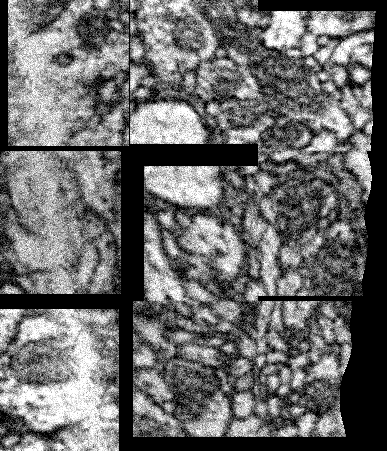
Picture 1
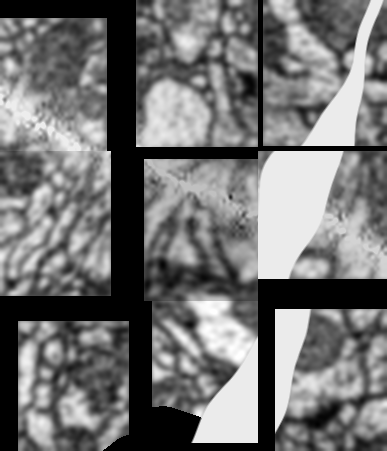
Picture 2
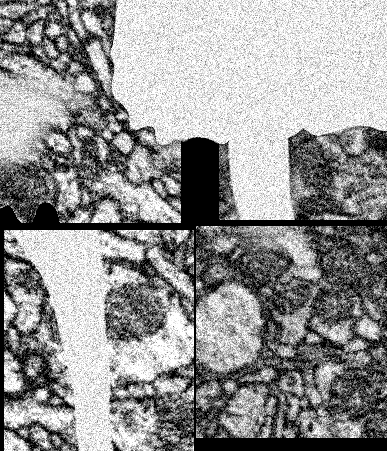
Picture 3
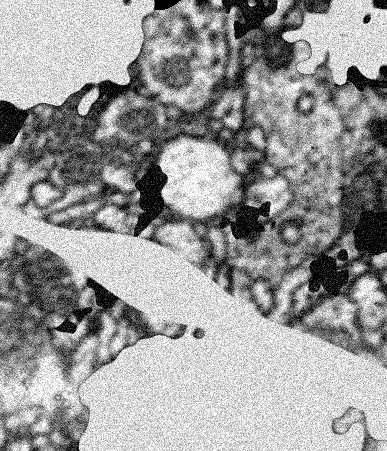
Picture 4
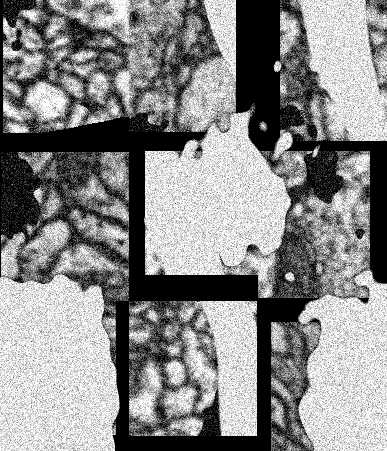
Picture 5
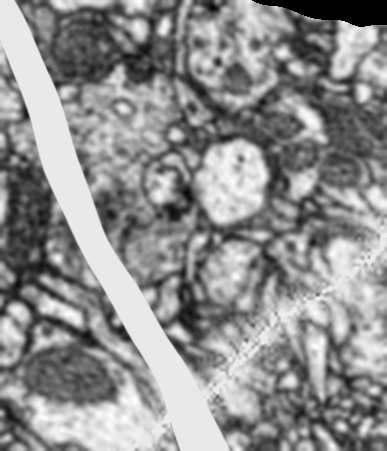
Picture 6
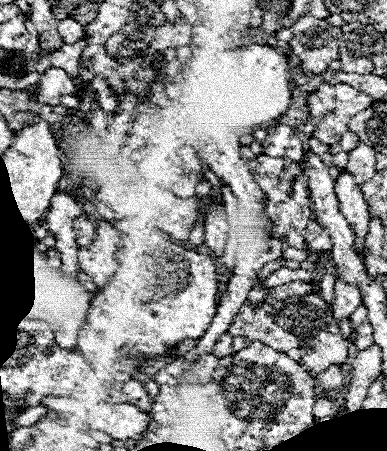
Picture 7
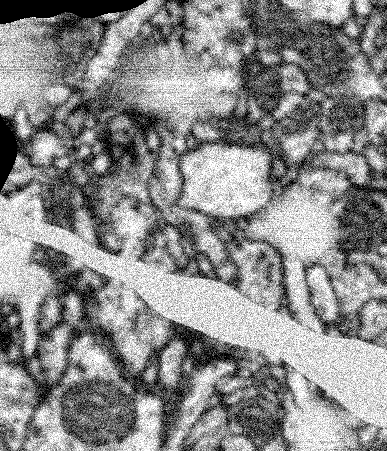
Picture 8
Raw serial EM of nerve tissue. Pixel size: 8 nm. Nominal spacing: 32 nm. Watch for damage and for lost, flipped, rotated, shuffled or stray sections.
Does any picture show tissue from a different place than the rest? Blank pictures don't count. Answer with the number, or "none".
none

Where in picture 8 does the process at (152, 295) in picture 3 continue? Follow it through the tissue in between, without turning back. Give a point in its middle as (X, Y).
(92, 436)

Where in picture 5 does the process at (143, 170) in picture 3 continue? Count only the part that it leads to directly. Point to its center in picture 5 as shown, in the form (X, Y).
(177, 402)

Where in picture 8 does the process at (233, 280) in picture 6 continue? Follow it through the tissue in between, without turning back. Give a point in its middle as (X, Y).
(260, 230)

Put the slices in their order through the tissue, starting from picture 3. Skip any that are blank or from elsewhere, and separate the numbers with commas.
3, 6, 4, 5, 1, 2, 7, 8

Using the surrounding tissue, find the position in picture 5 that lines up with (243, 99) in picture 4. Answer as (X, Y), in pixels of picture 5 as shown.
(184, 15)

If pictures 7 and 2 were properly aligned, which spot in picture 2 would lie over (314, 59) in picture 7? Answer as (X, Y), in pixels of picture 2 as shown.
(99, 126)

